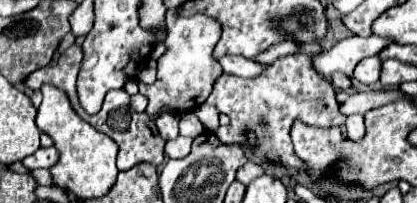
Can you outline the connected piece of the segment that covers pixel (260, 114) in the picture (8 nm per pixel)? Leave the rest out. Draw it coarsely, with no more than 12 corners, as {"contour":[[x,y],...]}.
{"contour":[[311,54],[281,56],[253,78],[221,74],[207,102],[231,118],[215,136],[303,166],[291,124],[345,124]]}

